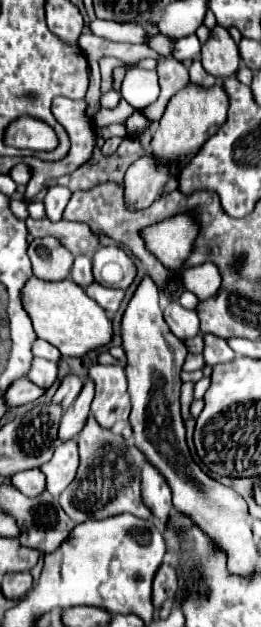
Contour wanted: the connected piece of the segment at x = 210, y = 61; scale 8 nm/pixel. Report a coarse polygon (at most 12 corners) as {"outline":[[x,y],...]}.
{"outline":[[215,25],[201,47],[203,69],[213,77],[235,75],[237,43]]}

